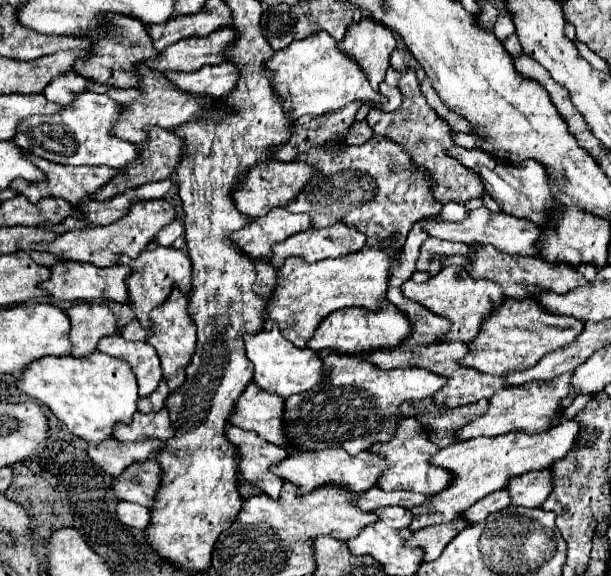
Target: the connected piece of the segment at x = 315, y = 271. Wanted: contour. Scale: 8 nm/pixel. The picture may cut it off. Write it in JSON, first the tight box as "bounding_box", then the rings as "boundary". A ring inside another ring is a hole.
{"bounding_box":[266,247,398,349],"boundary":[[[364,247],[358,253],[348,253],[344,257],[316,263],[290,257],[278,269],[276,289],[272,293],[272,301],[268,303],[266,319],[278,323],[284,337],[288,337],[296,347],[304,349],[306,341],[314,335],[320,321],[328,313],[344,307],[378,309],[378,301],[386,299],[388,269],[394,255],[398,255],[398,251],[392,247]]]}

